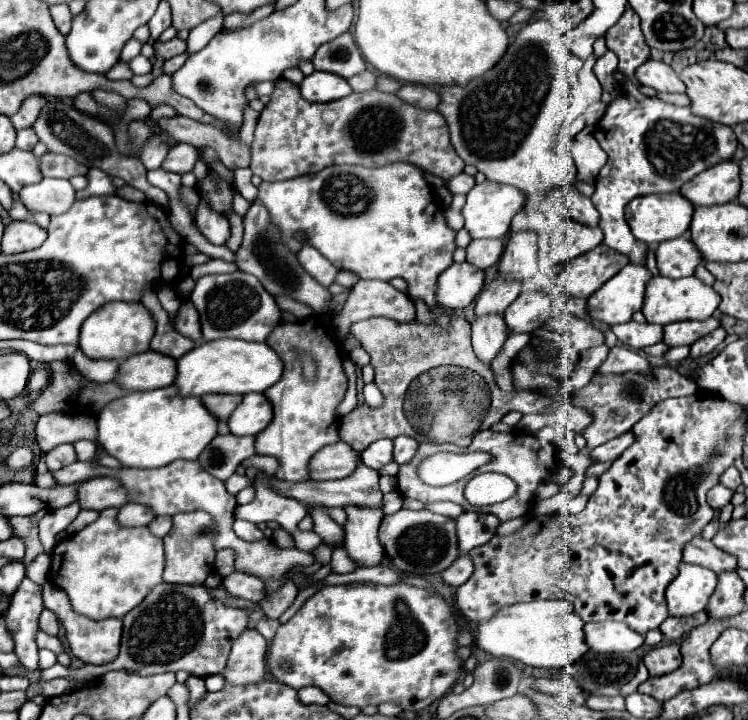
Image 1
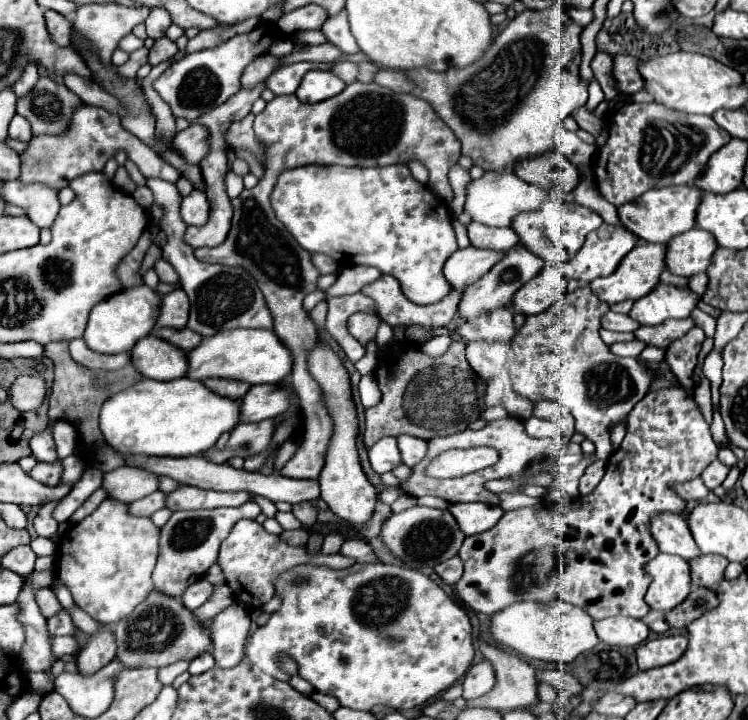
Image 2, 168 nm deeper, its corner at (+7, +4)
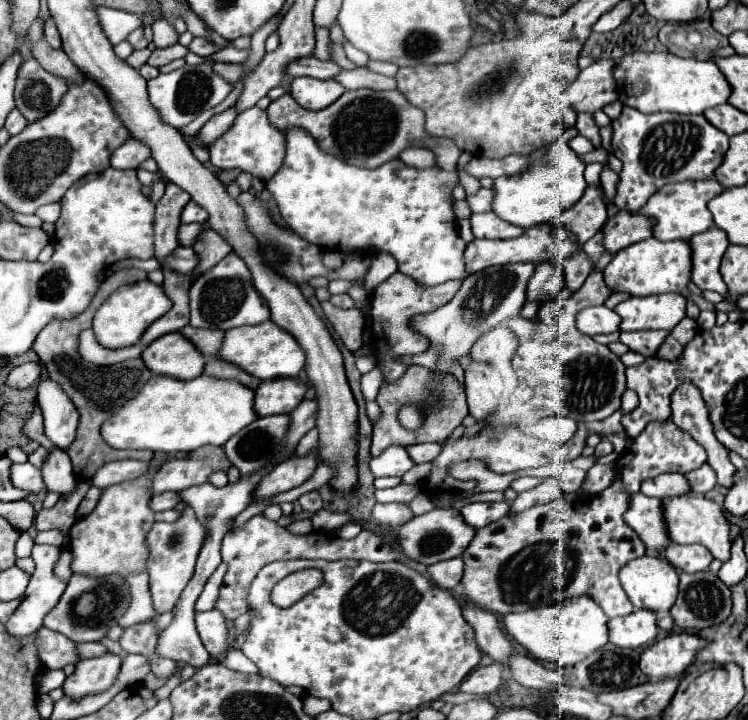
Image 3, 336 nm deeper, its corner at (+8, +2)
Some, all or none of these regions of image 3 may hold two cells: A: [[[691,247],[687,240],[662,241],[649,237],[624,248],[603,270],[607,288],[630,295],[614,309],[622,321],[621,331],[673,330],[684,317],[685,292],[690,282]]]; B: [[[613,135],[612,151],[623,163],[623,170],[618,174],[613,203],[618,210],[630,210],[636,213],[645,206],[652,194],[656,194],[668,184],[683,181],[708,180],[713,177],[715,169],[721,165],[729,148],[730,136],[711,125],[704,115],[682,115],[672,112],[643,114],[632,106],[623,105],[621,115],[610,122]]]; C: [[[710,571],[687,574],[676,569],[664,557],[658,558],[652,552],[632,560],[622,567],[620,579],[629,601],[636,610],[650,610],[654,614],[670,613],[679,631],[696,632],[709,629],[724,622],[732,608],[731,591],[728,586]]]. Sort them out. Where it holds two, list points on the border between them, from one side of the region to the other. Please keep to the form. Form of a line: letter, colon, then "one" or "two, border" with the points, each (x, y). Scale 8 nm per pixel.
A: two, border (684, 294), (668, 291), (651, 295), (630, 296)
B: one
C: two, border (678, 569), (678, 594), (672, 603), (670, 612)

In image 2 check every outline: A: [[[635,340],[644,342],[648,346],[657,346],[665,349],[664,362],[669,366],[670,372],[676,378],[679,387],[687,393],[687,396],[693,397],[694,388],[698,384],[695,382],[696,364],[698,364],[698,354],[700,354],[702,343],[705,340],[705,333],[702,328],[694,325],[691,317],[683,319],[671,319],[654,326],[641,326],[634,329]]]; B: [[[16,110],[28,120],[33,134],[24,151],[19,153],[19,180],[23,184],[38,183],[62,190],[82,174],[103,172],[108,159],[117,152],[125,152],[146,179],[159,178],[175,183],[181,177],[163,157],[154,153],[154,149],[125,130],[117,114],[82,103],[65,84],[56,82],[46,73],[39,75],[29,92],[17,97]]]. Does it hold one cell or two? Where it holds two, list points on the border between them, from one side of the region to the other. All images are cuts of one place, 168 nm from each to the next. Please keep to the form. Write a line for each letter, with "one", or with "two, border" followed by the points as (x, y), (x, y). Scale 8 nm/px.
A: two, border (695, 325), (679, 337), (664, 348)
B: two, border (82, 103), (74, 110), (68, 125), (59, 134), (32, 135)

